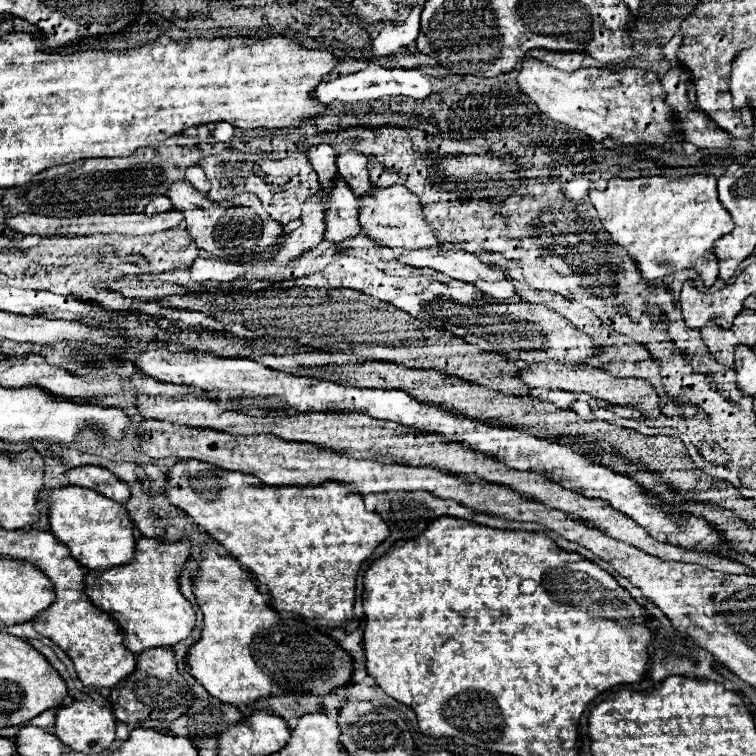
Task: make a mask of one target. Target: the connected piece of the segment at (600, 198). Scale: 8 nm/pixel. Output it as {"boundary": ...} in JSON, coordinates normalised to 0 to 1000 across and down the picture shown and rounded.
{"boundary":[[[918,230],[897,238],[881,233],[812,233],[802,251],[780,251],[778,259],[802,307],[831,331],[852,370],[870,370],[894,357],[918,354],[926,360],[931,378],[947,373],[950,344],[942,328],[950,315],[971,302],[971,291],[952,270],[944,233]]]}

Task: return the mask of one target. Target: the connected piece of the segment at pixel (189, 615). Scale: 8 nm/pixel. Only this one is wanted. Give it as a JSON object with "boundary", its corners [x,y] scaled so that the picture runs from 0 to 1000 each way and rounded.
{"boundary":[[[185,712],[180,717],[180,735],[172,746],[146,751],[138,757],[116,757],[114,786],[140,812],[151,812],[151,820],[164,836],[164,852],[175,865],[185,865],[206,854],[230,854],[246,847],[257,828],[259,812],[254,799],[238,780],[238,757],[251,741],[251,712],[235,717],[214,717],[212,712]]]}

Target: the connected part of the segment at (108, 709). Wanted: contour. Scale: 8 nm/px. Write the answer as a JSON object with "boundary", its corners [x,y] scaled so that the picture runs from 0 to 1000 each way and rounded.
{"boundary":[[[130,915],[119,918],[114,926],[98,926],[98,931],[85,934],[74,942],[74,974],[95,992],[108,997],[132,997],[138,995],[153,976],[153,950],[148,939],[148,929]]]}

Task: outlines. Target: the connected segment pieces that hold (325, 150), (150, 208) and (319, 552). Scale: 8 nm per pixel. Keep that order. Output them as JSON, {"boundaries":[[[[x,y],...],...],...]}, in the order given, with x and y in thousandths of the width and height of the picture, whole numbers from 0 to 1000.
{"boundaries":[[[[421,190],[421,193],[410,193],[405,198],[405,206],[421,230],[421,238],[429,251],[429,265],[431,265],[431,249],[437,249],[437,238],[444,233],[444,222],[442,222],[444,201],[442,196],[437,196],[437,190]]],[[[204,259],[198,265],[198,270],[193,272],[193,283],[206,283],[206,280],[220,280],[225,278],[228,270],[225,270],[225,262],[222,259]]],[[[238,608],[235,614],[230,614],[230,619],[222,624],[222,643],[220,643],[220,656],[225,659],[225,664],[230,669],[235,669],[238,675],[243,675],[249,683],[257,685],[257,690],[262,696],[267,696],[283,714],[288,714],[296,725],[302,725],[302,730],[323,749],[328,751],[339,767],[349,775],[354,775],[357,786],[360,786],[360,799],[362,804],[368,804],[368,810],[386,810],[394,815],[402,815],[407,820],[418,820],[426,828],[437,828],[437,831],[450,831],[458,823],[463,823],[468,817],[466,807],[468,807],[468,765],[476,754],[476,746],[492,735],[492,730],[497,728],[497,722],[503,717],[508,717],[516,709],[516,701],[511,696],[511,690],[505,688],[505,683],[500,677],[487,677],[481,672],[481,661],[476,653],[460,653],[460,648],[450,640],[450,638],[431,638],[423,643],[333,643],[325,640],[325,627],[317,624],[302,624],[294,619],[283,619],[280,614],[272,611],[262,611],[262,608]]]]}

